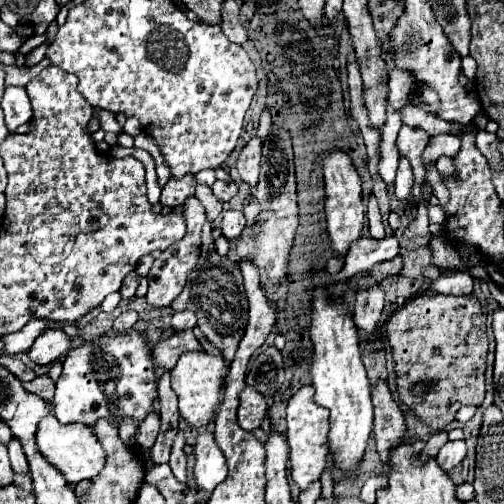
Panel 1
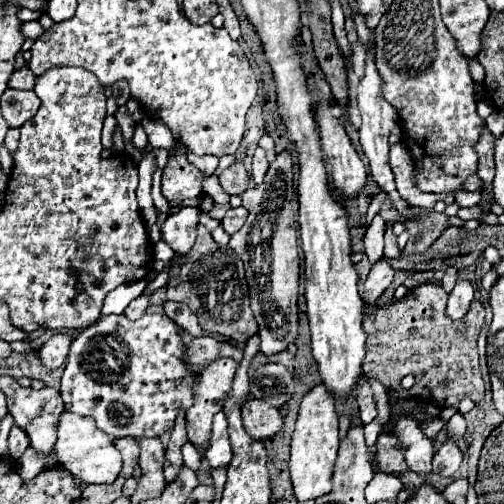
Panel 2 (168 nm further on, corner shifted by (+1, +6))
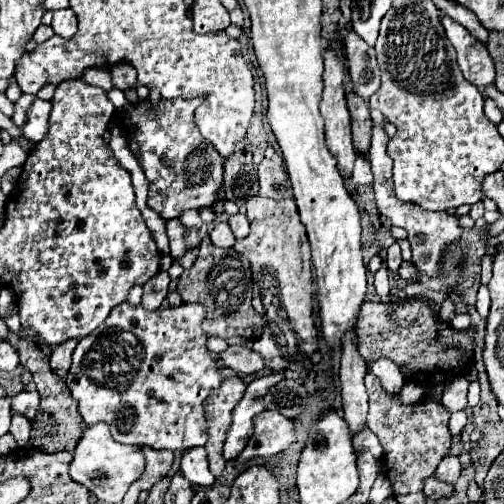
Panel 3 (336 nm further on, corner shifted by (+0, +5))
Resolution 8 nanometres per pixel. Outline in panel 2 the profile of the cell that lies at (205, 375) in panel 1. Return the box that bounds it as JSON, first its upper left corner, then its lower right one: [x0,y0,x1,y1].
[185,358,237,452]

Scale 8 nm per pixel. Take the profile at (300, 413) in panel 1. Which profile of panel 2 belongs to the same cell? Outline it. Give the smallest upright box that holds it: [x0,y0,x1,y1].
[289,384,339,502]

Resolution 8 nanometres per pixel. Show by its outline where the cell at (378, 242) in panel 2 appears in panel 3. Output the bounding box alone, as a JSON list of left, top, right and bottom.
[374,261,392,305]

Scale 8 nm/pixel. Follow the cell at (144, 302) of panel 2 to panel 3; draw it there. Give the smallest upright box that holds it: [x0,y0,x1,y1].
[142,271,170,311]

